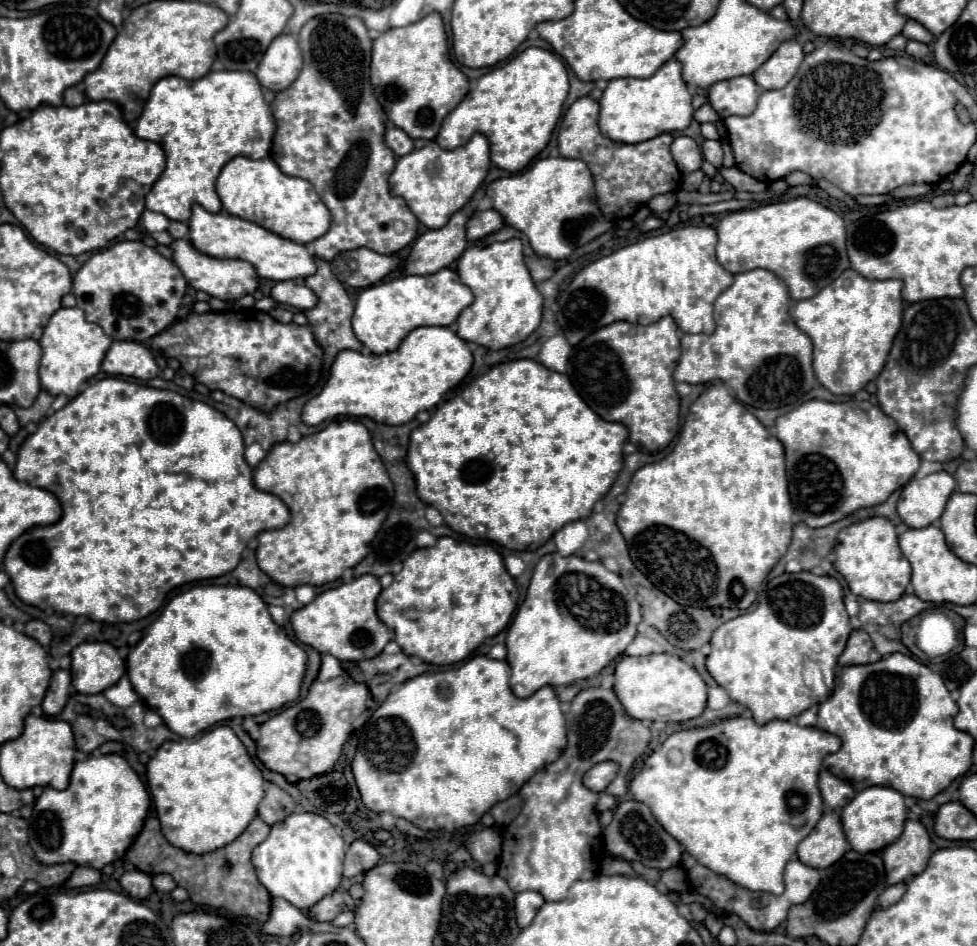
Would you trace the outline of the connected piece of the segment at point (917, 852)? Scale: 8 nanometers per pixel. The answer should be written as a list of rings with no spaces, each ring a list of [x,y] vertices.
[[[909,819],[905,823],[903,835],[883,849],[887,883],[895,885],[919,875],[931,855],[931,837],[921,821]]]

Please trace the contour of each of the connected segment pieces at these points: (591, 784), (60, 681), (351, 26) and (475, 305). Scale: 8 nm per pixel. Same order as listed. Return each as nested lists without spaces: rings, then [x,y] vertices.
[[[603,761],[603,763],[593,765],[593,767],[585,773],[583,785],[585,785],[587,789],[591,789],[591,791],[601,793],[601,791],[609,785],[609,781],[613,781],[615,775],[617,775],[617,763],[613,763],[613,761]]]
[[[59,669],[59,671],[53,673],[51,685],[49,685],[47,695],[45,695],[43,703],[41,703],[45,715],[55,717],[55,715],[61,713],[61,709],[65,707],[67,697],[69,697],[69,685],[71,685],[71,677],[69,677],[67,669]]]
[[[325,13],[309,19],[301,27],[297,39],[303,51],[303,69],[297,81],[289,89],[277,93],[275,101],[271,103],[277,123],[271,157],[285,175],[307,179],[333,215],[329,231],[313,241],[315,255],[319,259],[331,261],[335,255],[359,247],[367,247],[385,255],[399,253],[417,237],[419,221],[401,197],[391,197],[389,193],[387,179],[395,169],[395,155],[383,139],[387,115],[369,83],[373,41],[367,35],[367,27],[359,17]]]
[[[521,239],[495,241],[483,247],[471,245],[457,261],[457,275],[475,295],[475,301],[457,319],[461,339],[497,351],[525,341],[539,327],[543,297],[525,267]]]

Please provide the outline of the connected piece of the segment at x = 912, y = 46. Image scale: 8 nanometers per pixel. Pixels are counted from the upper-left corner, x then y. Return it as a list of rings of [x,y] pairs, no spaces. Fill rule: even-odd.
[[[909,41],[905,53],[911,55],[911,57],[915,57],[915,59],[923,59],[929,53],[929,45],[925,45],[921,41]]]

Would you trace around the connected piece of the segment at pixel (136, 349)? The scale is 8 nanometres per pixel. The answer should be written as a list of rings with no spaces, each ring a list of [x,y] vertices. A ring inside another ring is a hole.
[[[113,341],[103,359],[101,369],[109,375],[135,377],[141,381],[159,375],[159,367],[153,359],[153,353],[145,345],[135,341]]]

